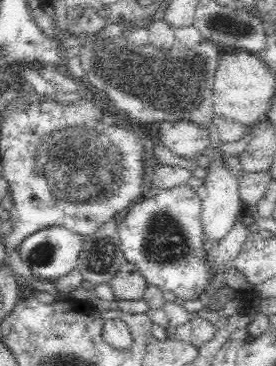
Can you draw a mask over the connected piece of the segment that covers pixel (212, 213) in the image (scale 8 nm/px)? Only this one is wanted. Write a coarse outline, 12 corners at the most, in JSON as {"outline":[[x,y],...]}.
{"outline":[[216,157],[203,181],[206,246],[241,220],[238,180]]}

